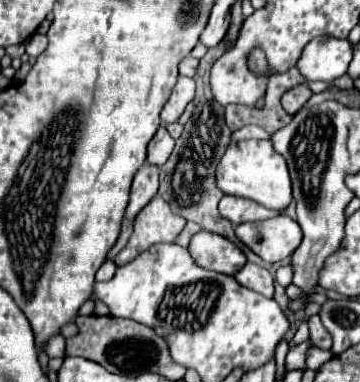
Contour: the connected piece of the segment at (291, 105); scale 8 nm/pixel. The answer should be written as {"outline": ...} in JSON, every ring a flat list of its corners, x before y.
{"outline":[[302,84,300,88,292,88,292,90,288,90,288,92,282,96,282,108,284,108,290,116,294,116,294,114,308,102,310,96,312,96,312,92,310,92,310,88,308,88,306,84]]}

